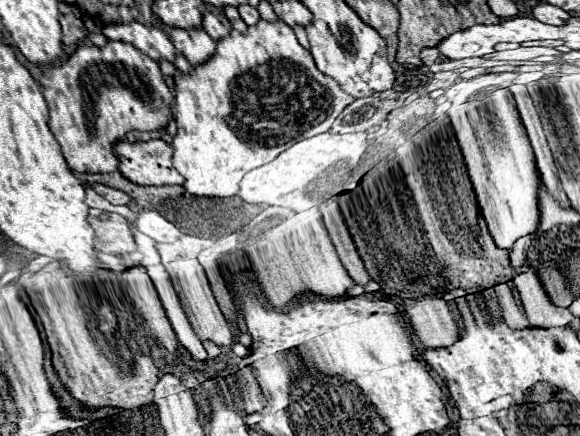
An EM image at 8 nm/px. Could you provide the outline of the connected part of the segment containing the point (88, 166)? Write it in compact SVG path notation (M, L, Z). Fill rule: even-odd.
M109 41L103 49L81 45L67 63L59 67L47 67L41 75L43 97L49 105L49 129L55 135L63 157L71 171L77 173L113 173L117 171L117 157L113 155L113 145L125 139L127 131L155 131L167 127L173 117L173 95L167 89L157 61L141 53L129 43Z

